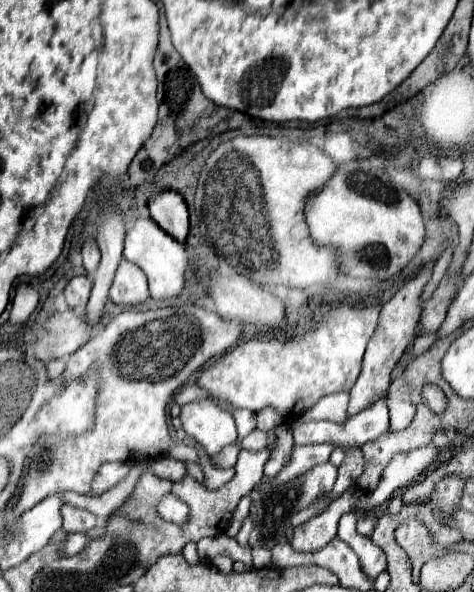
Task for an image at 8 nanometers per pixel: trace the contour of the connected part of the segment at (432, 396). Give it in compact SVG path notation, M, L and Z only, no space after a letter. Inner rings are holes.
M424 385L422 387L422 401L434 411L434 413L444 413L446 409L446 395L436 389L436 385Z

